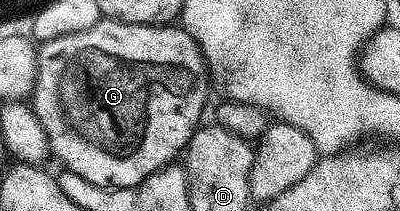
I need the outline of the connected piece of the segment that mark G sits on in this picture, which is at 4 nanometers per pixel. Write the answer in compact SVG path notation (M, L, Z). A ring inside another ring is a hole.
M103 19L91 31L83 31L75 35L60 37L54 41L46 41L40 46L37 58L37 85L33 88L31 108L37 114L39 123L43 123L43 131L47 131L49 147L54 158L65 164L70 173L79 175L79 179L87 179L87 183L95 183L95 187L104 189L137 189L145 184L151 175L161 169L168 169L173 161L188 150L189 140L202 128L201 116L209 105L209 89L211 90L211 74L209 66L200 47L191 39L191 35L180 27L158 27L155 25L129 25L126 21Z

